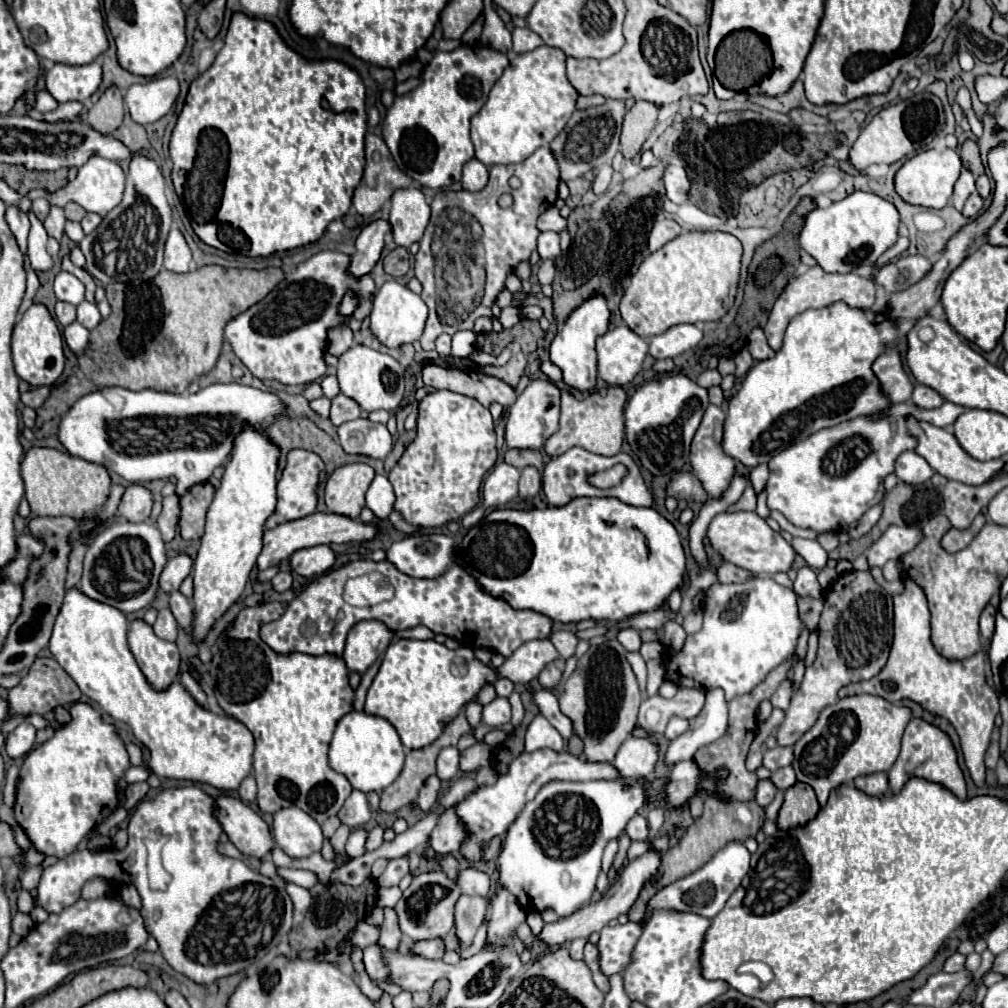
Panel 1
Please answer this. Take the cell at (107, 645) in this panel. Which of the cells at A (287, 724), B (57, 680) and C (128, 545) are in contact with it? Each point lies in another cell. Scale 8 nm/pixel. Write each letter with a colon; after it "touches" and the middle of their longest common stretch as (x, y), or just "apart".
A: touches (248, 731)
B: touches (67, 673)
C: touches (100, 601)

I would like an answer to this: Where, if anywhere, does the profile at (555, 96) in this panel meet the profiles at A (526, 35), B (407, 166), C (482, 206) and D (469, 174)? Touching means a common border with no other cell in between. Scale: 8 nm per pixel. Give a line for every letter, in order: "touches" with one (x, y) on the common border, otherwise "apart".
A: touches (527, 51)
B: touches (483, 105)
C: touches (520, 161)
D: touches (481, 162)

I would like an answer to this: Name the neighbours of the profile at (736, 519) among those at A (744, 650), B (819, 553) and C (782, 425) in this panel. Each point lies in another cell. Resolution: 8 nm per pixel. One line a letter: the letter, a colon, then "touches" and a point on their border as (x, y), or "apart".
A: touches (760, 575)
B: touches (794, 548)
C: apart

